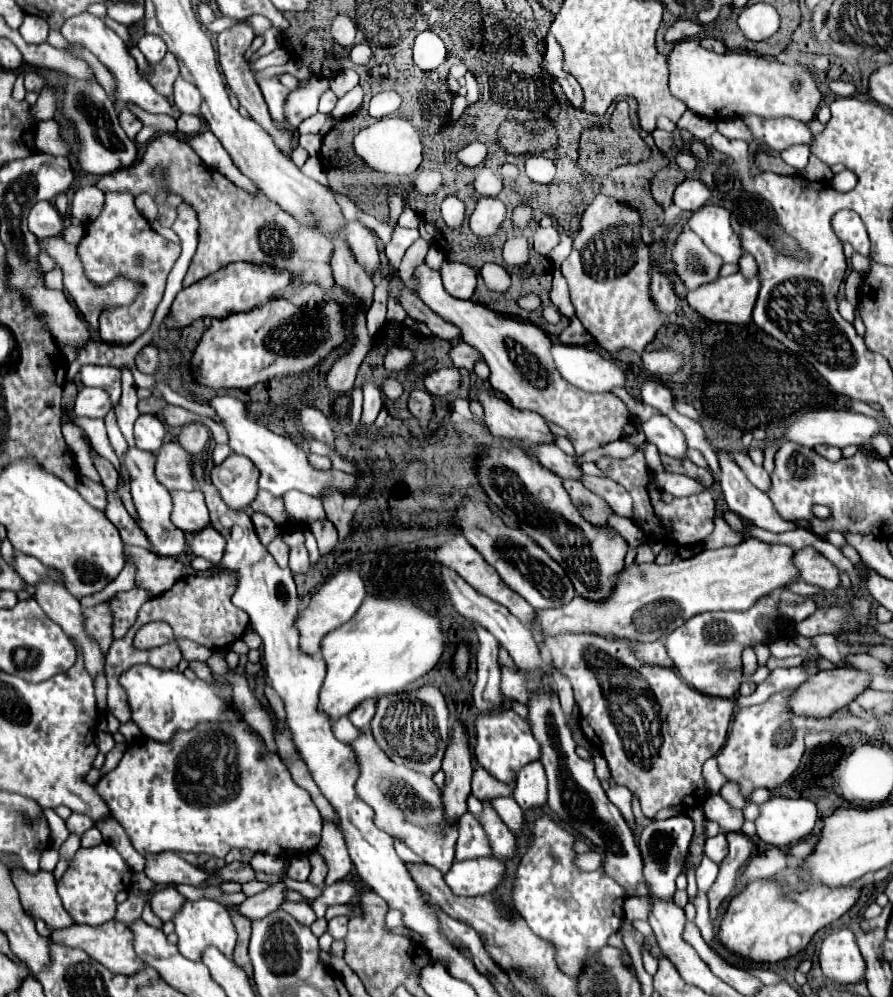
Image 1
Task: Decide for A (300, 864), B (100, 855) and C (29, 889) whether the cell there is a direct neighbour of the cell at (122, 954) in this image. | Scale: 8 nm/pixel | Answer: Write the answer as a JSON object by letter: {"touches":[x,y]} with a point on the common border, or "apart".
{"A":"apart","B":{"touches":[93,925]},"C":{"touches":[62,927]}}

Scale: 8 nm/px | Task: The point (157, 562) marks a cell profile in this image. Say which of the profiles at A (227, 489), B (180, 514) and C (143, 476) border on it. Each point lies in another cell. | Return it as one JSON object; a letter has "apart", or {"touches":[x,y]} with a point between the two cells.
{"A":"apart","B":"apart","C":{"touches":[166,555]}}

